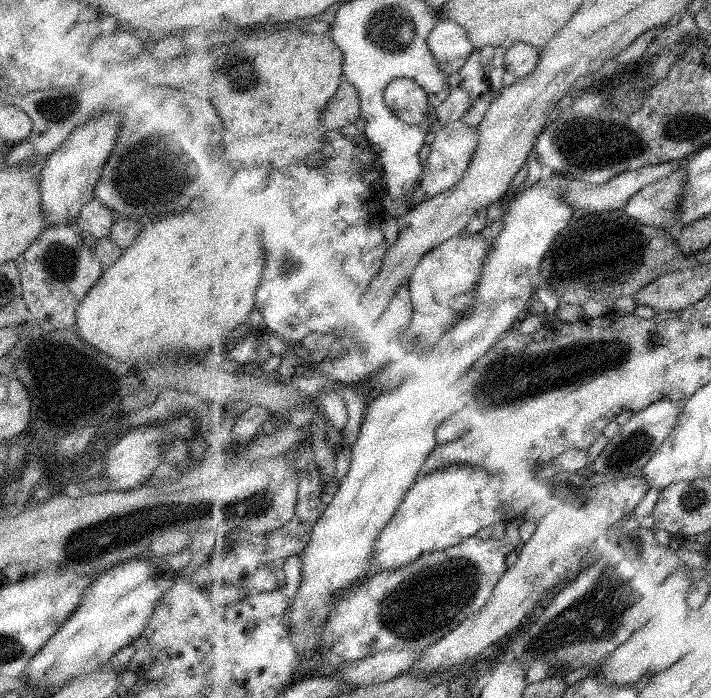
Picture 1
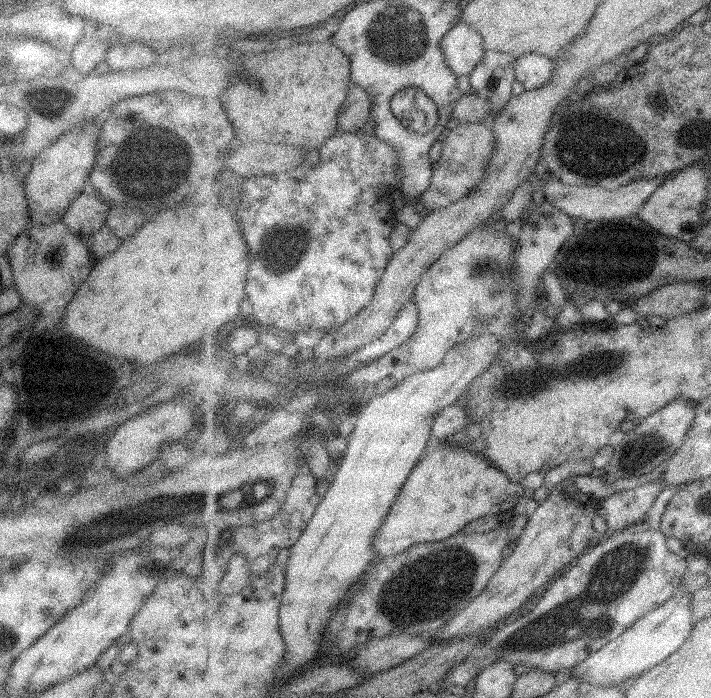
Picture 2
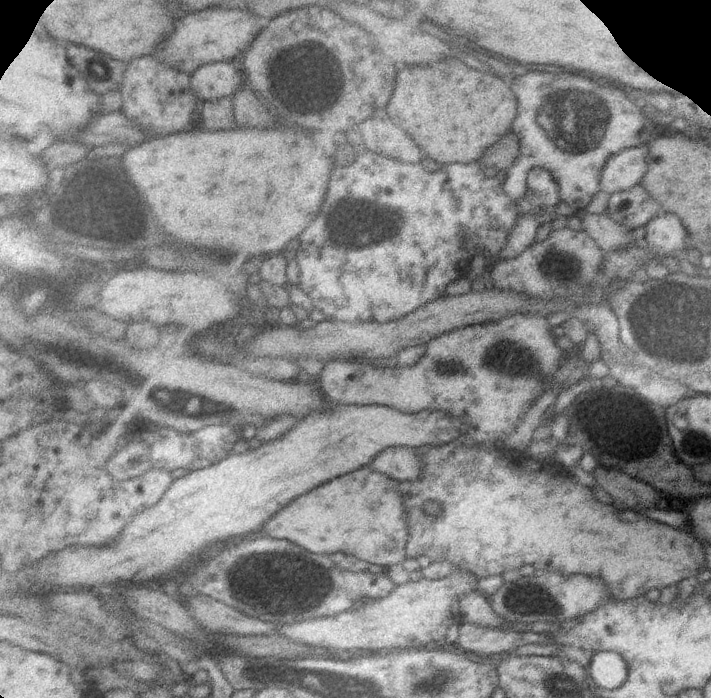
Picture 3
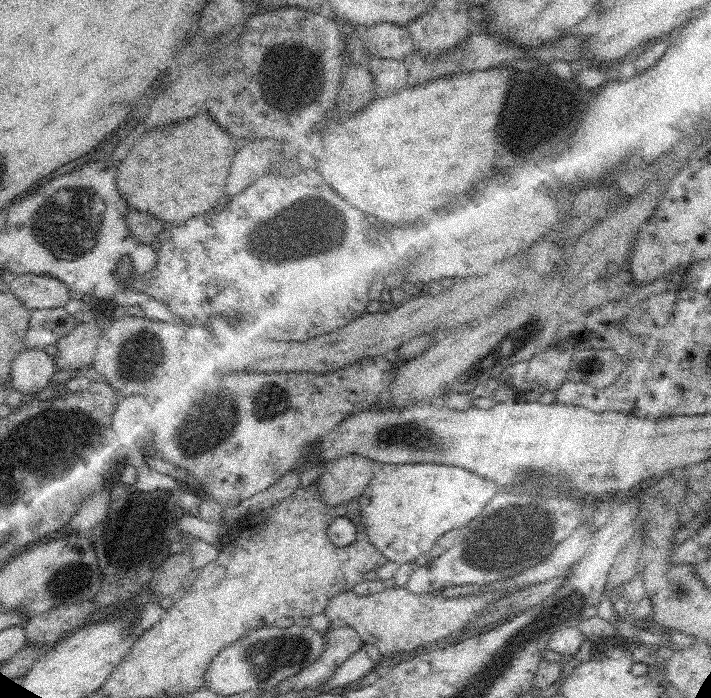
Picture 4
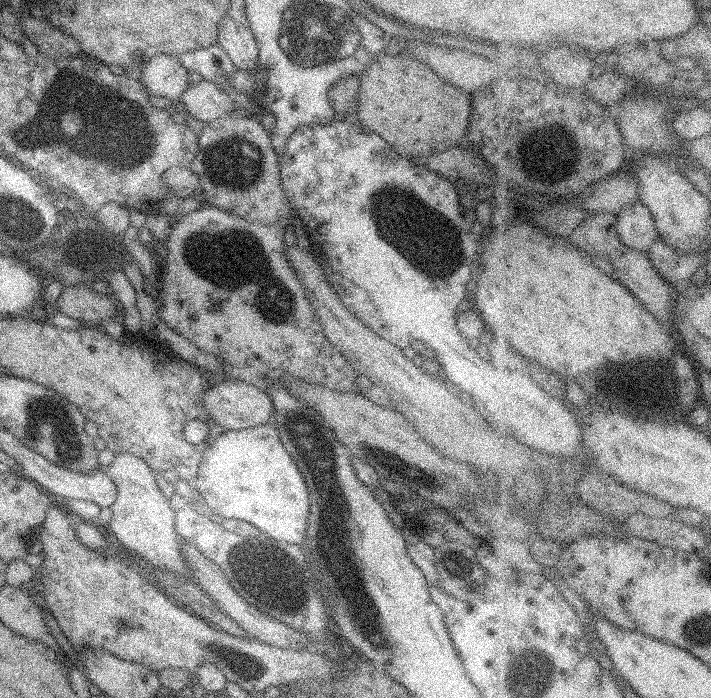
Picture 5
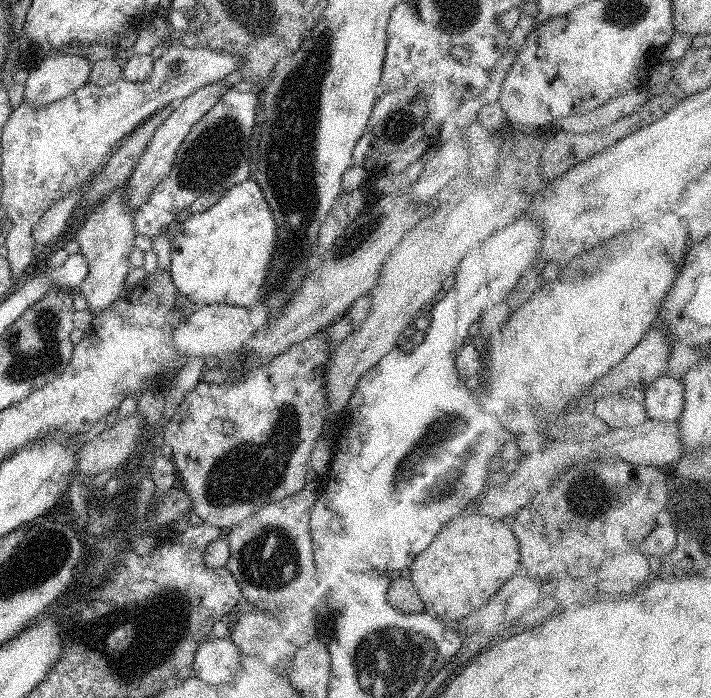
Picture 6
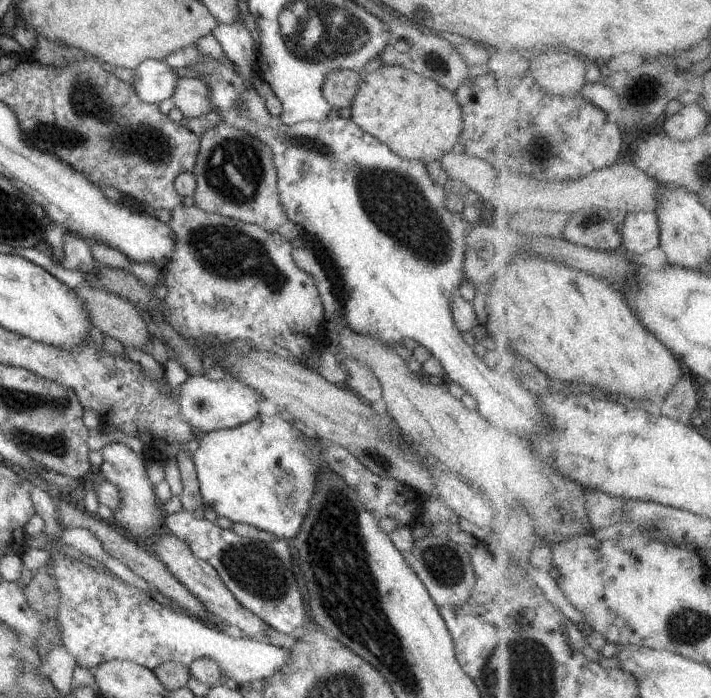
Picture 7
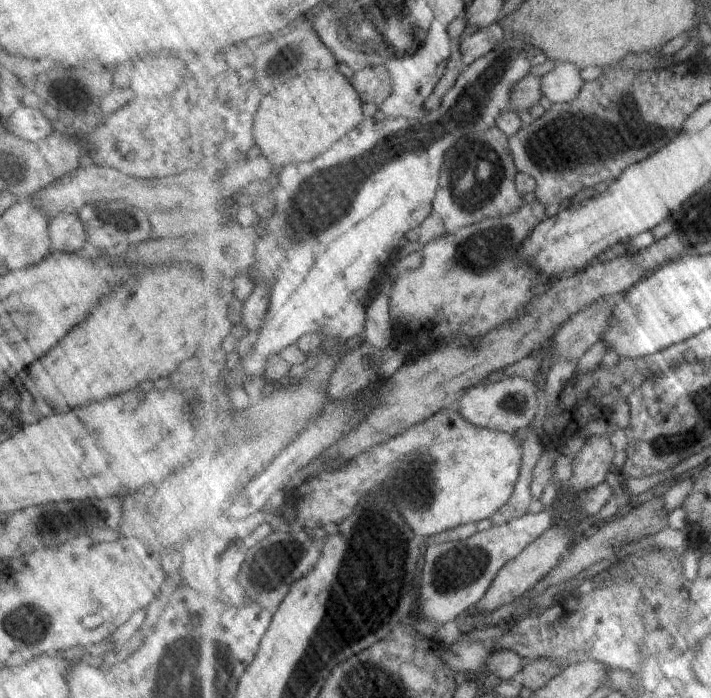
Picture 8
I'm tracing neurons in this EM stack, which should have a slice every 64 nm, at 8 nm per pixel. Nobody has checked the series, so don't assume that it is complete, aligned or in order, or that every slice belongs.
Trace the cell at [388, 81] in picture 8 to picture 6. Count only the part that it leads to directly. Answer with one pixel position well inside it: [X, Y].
[400, 595]

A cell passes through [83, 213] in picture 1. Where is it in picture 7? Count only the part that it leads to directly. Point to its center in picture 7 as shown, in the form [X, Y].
[641, 234]

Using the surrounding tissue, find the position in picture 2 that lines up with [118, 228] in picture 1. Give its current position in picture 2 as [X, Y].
[110, 221]

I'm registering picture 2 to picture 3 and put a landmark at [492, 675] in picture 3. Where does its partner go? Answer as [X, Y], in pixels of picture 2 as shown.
[658, 531]

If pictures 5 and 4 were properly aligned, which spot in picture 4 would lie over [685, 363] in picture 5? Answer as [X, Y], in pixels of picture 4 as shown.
[537, 65]

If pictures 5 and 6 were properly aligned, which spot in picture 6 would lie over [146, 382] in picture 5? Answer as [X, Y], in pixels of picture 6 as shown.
[139, 367]

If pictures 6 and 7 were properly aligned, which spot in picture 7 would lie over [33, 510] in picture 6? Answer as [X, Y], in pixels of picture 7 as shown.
[13, 264]

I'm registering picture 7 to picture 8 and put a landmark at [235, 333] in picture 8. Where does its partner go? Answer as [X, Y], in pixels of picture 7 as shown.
[475, 333]

